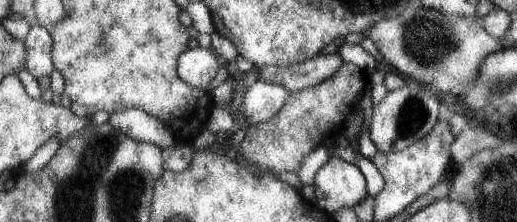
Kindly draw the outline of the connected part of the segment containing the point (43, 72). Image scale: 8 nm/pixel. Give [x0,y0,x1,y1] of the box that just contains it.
[25,23,55,79]

